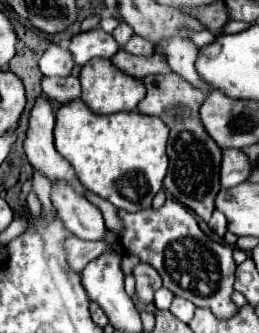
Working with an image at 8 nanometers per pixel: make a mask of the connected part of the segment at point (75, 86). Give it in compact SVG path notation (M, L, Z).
M74 76L66 78L42 78L42 92L58 104L66 104L70 100L80 98L80 80Z

